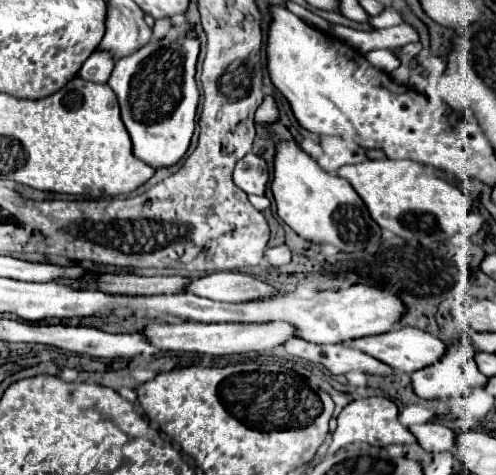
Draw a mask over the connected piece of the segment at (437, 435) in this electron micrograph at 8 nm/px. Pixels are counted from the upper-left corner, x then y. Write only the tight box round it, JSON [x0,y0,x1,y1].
[409,423,455,451]

